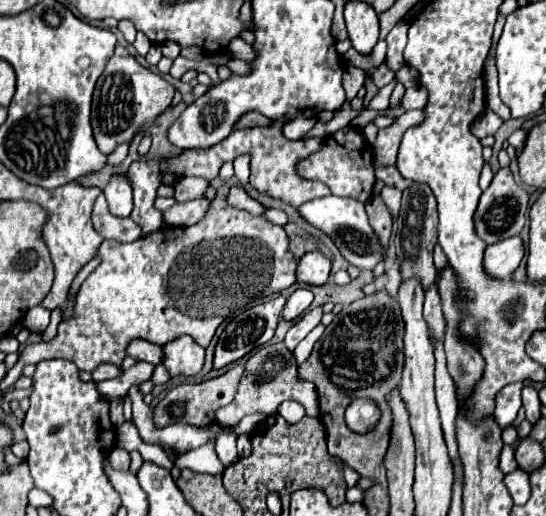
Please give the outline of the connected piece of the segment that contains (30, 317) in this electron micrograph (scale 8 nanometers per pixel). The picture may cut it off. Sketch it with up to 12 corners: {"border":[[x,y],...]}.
{"border":[[42,306],[31,308],[23,326],[32,333],[43,333],[51,312]]}

